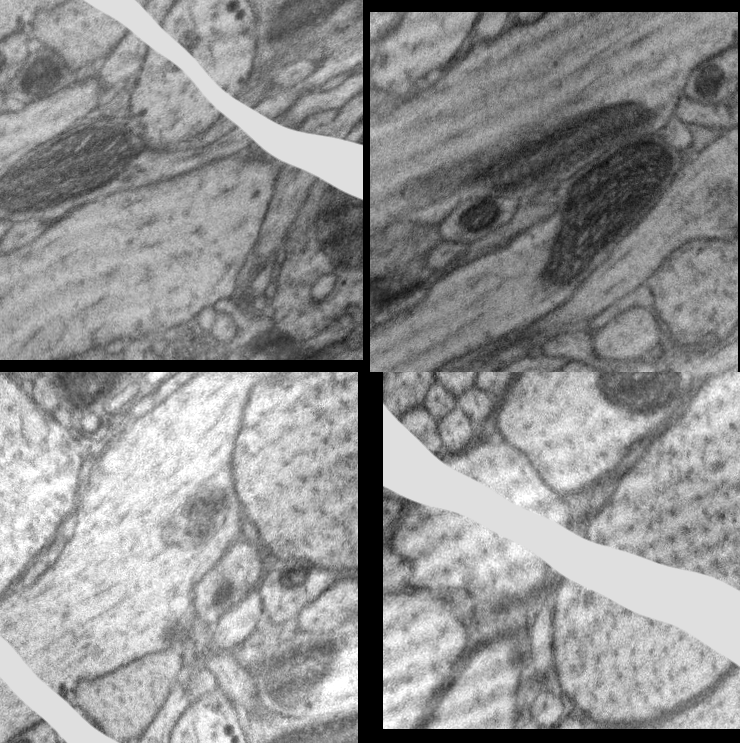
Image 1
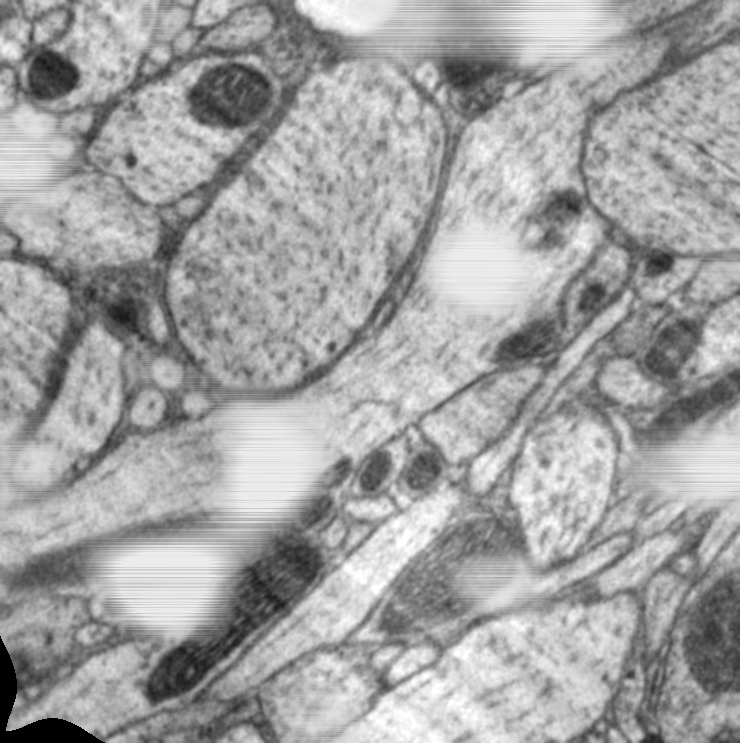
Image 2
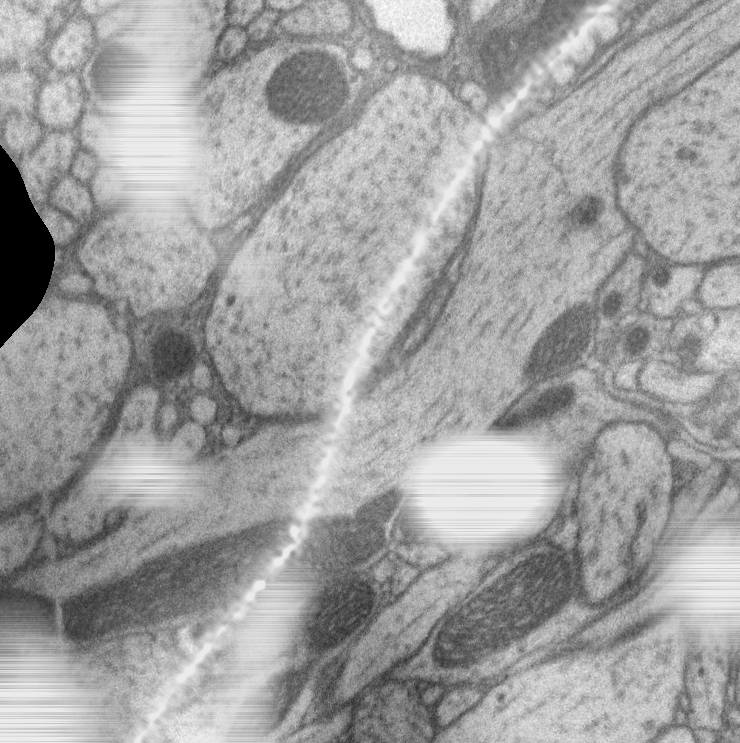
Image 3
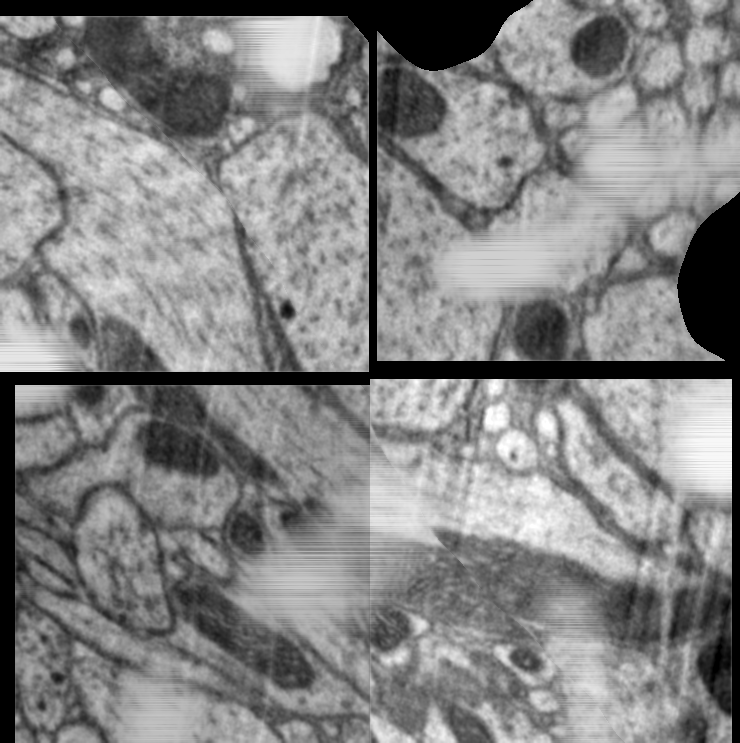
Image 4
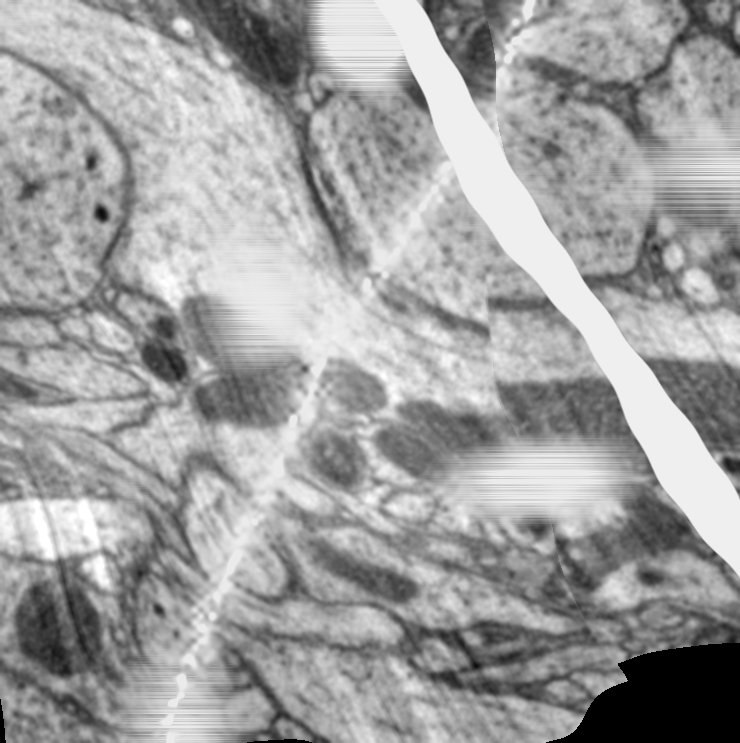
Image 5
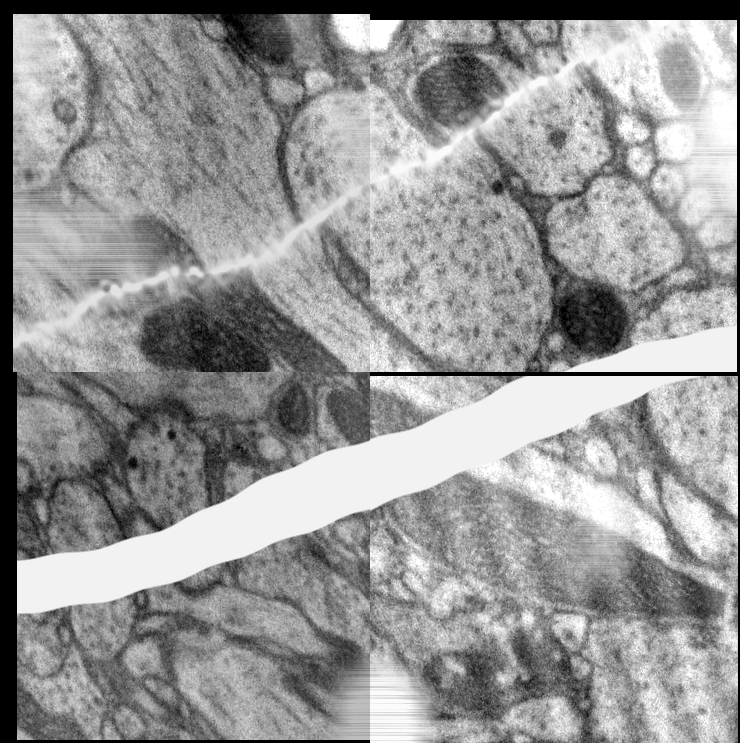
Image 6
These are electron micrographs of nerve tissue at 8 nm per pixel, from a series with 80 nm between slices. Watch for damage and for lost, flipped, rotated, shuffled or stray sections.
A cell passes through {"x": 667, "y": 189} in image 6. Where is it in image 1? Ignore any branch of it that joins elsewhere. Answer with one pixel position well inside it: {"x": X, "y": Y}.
{"x": 454, "y": 431}

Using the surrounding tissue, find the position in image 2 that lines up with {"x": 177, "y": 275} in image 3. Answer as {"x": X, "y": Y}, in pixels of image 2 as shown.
{"x": 126, "y": 244}

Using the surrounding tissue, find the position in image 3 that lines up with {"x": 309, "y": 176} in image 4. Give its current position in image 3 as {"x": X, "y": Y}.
{"x": 411, "y": 148}

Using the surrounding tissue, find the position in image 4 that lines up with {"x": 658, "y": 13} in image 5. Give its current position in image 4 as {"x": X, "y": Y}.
{"x": 509, "y": 152}

